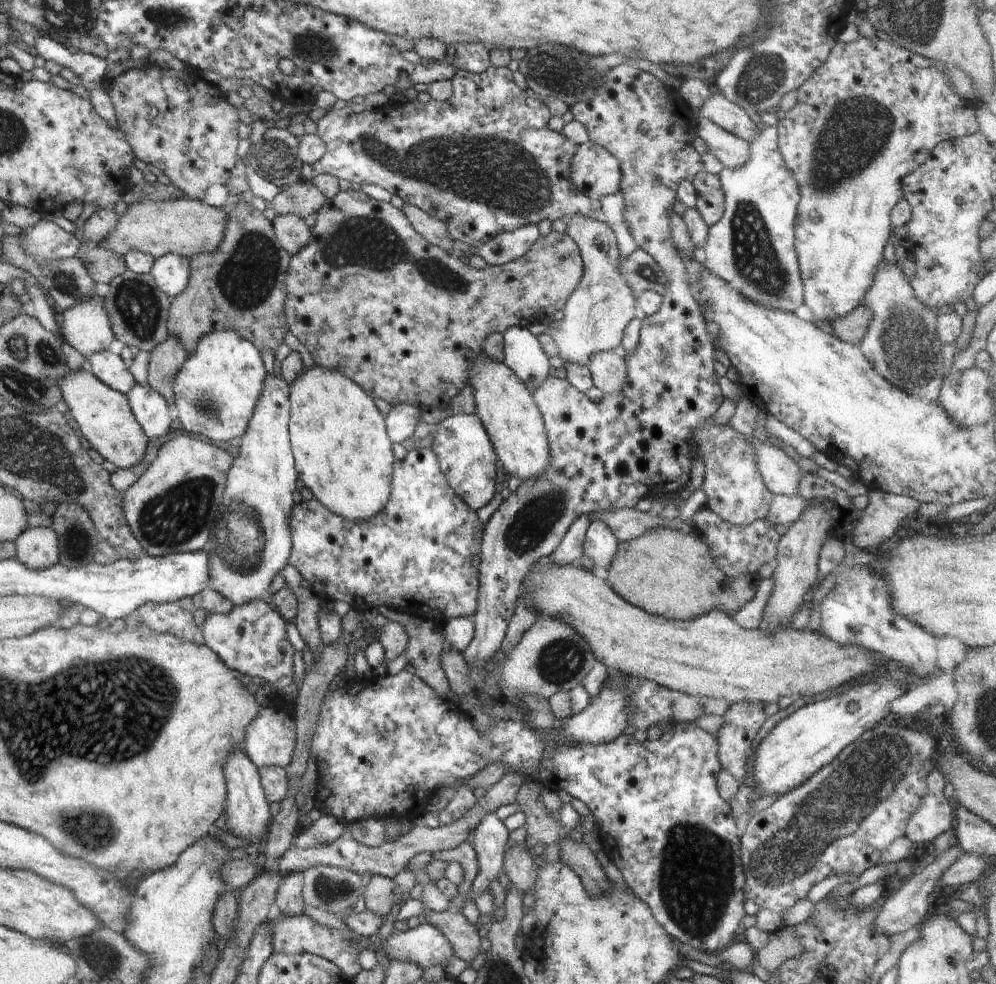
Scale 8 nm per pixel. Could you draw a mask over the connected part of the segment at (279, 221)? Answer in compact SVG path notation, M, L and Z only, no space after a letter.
M295 214L277 215L273 220L279 244L289 255L296 254L312 238L311 228Z

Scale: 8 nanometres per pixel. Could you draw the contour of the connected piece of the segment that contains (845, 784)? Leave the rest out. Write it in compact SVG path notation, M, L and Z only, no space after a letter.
M879 723L862 733L840 754L815 772L804 784L779 796L747 825L741 840L741 865L745 874L743 893L746 900L758 906L755 926L768 933L784 927L784 916L790 906L806 899L812 886L828 876L855 874L875 866L888 846L905 836L911 816L927 795L927 774L938 764L936 739L930 731Z

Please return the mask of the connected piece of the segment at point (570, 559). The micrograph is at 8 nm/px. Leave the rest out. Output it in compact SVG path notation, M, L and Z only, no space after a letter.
M581 515L566 531L561 543L550 555L550 561L556 565L574 565L583 558L583 544L586 538L590 516Z

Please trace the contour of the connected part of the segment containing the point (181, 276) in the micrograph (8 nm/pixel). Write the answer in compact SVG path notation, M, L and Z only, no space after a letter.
M168 253L155 259L150 274L158 288L173 298L182 294L191 280L190 260L178 253Z

